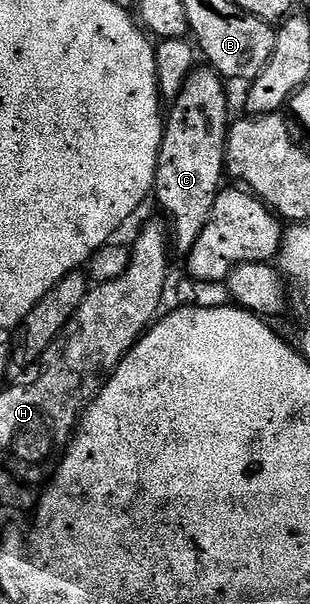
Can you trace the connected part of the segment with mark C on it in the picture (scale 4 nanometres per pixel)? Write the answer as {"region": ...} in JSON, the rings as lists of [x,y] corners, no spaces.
{"region":[[[211,67],[193,69],[179,96],[173,99],[165,119],[154,198],[164,209],[163,217],[170,223],[171,245],[180,256],[187,256],[198,236],[202,236],[202,228],[206,228],[214,200],[222,189],[220,181],[226,178],[228,128],[232,115],[224,86],[225,81]]]}

